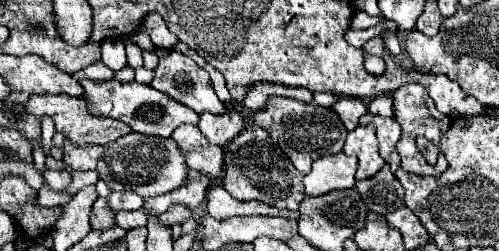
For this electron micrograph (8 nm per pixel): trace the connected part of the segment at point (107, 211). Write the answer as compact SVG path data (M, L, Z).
M99 197L92 206L90 224L92 230L104 230L115 226L116 213L108 207L108 200Z

